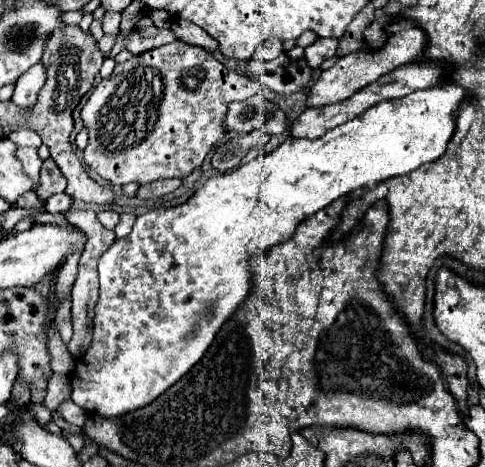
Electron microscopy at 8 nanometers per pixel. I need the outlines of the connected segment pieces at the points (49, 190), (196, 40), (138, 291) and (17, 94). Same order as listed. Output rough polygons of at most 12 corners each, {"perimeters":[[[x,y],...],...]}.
{"perimeters":[[[52,159],[40,171],[38,199],[46,201],[64,189],[66,179]],[[184,19],[172,23],[172,33],[184,43],[218,49],[204,29]],[[460,85],[136,217],[100,257],[72,401],[114,419],[180,381],[250,259],[444,155]],[[42,63],[32,65],[16,83],[12,101],[32,109],[46,81]]]}

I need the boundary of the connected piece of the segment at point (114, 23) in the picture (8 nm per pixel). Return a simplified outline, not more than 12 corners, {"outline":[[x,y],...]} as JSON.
{"outline":[[120,13],[102,17],[102,31],[116,35],[120,31]]}

